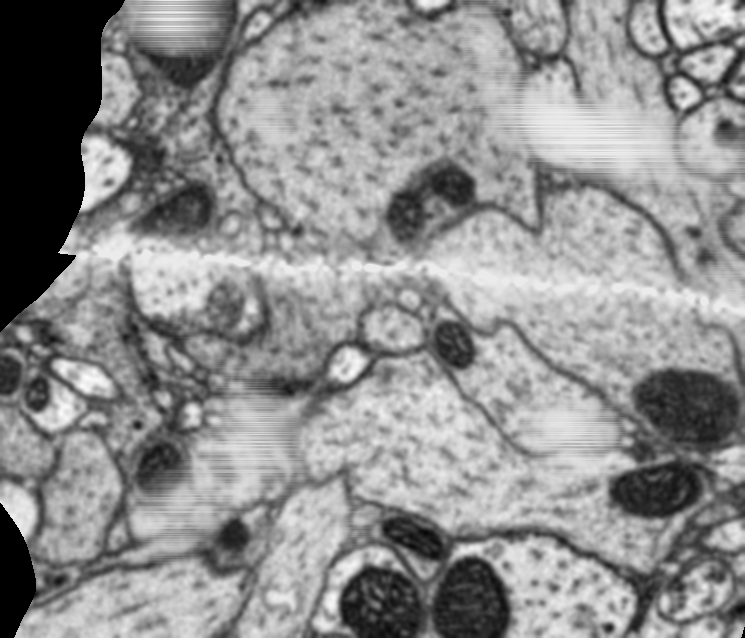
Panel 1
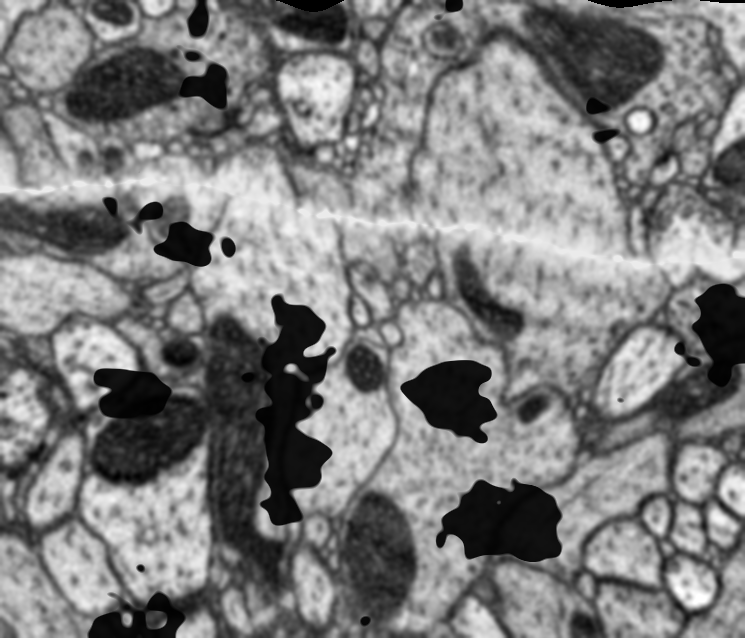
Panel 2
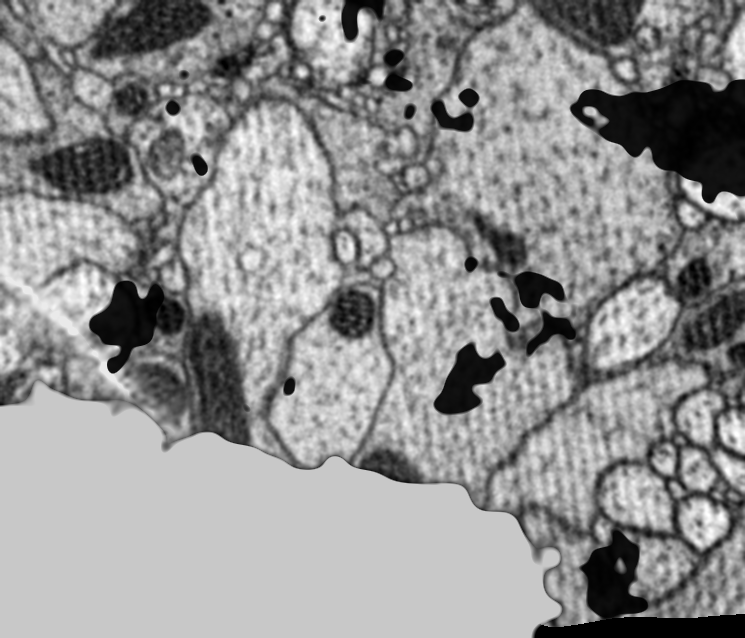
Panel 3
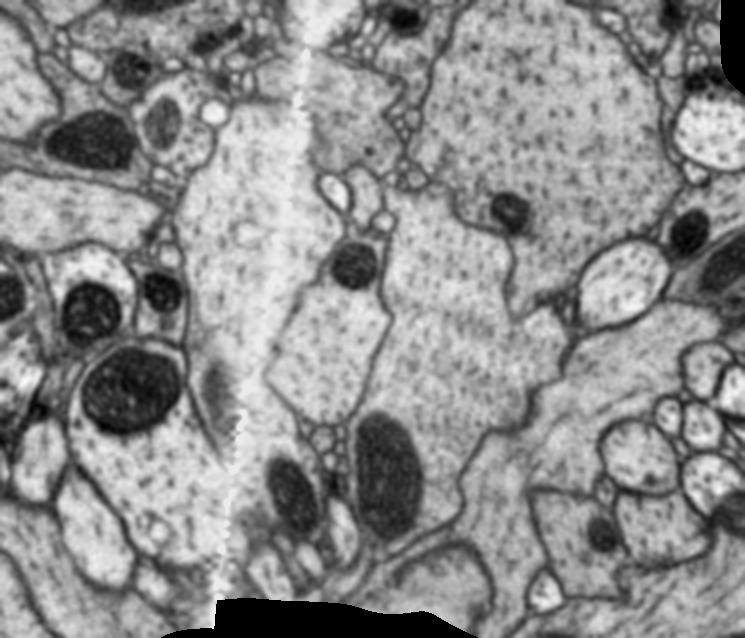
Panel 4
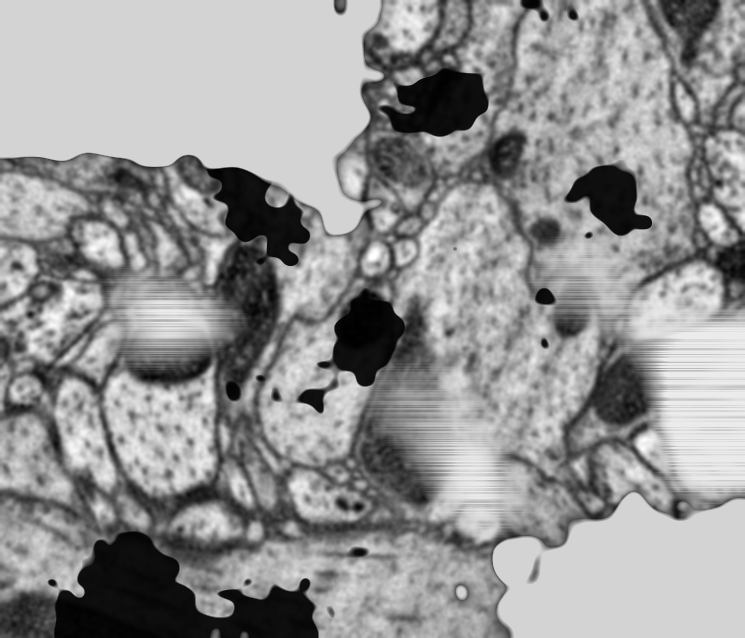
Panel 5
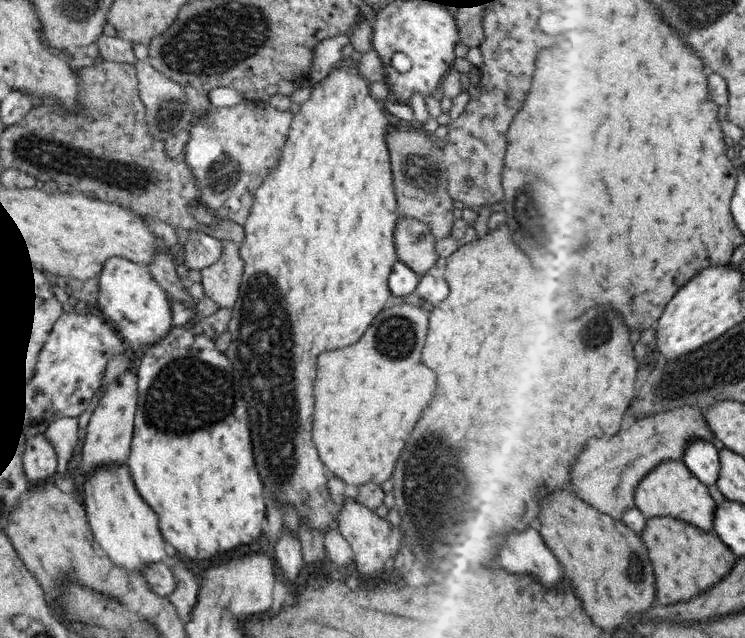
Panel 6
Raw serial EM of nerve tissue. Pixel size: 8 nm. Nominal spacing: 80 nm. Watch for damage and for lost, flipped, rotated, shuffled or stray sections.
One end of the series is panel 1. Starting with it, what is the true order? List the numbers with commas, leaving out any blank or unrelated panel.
1, 4, 3, 2, 6, 5

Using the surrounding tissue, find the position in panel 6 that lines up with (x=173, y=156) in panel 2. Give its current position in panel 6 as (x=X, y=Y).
(x=258, y=107)

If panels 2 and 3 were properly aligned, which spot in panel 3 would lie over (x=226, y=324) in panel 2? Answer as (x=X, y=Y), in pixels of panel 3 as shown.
(x=209, y=285)

